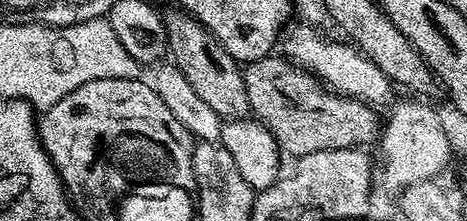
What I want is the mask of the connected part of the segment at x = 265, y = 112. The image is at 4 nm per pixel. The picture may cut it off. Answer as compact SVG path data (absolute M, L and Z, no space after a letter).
M270 54L246 65L243 78L250 111L276 139L284 155L295 157L325 150L367 146L367 143L374 143L378 139L381 118L379 120L376 114L378 111L372 105L328 89L312 72L297 66L286 57L278 56Z

